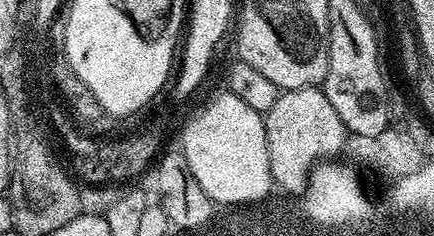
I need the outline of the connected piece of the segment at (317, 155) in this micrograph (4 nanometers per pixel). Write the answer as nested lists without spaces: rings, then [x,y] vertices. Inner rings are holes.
[[[321,87],[283,91],[276,98],[276,106],[264,114],[264,119],[271,181],[294,196],[301,197],[306,192],[317,160],[329,161],[329,156],[342,152],[346,147],[347,130]]]

